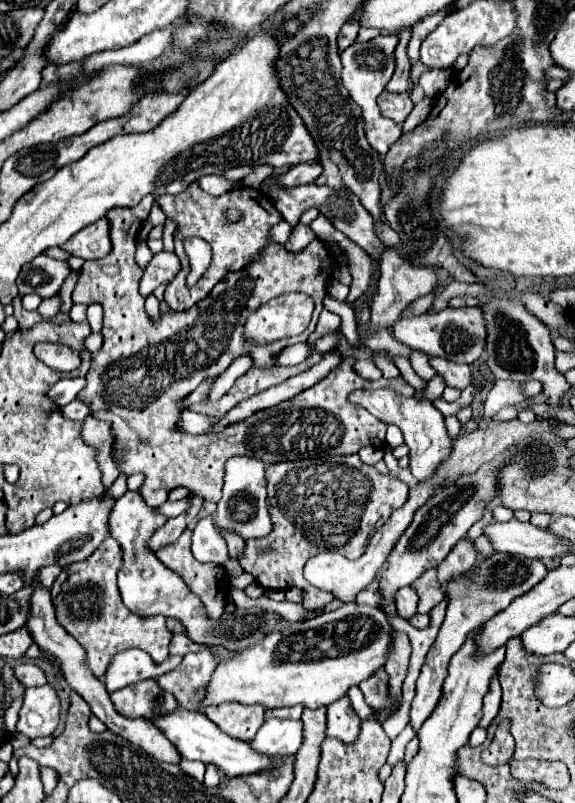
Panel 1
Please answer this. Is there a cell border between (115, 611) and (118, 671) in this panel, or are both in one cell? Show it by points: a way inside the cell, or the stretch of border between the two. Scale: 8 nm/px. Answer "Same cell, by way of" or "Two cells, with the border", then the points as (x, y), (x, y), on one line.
Two cells, with the border (103, 680), (114, 656), (121, 651), (130, 648), (146, 651), (155, 660), (155, 663), (162, 663), (170, 654)

